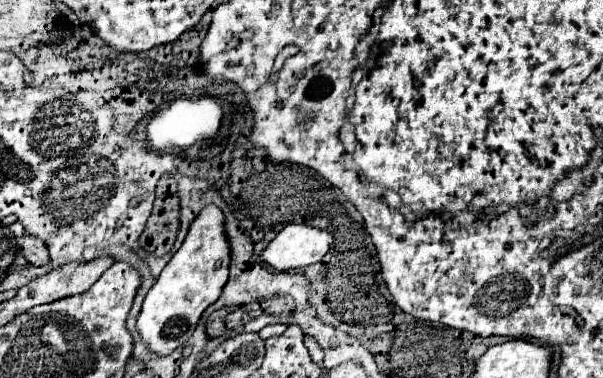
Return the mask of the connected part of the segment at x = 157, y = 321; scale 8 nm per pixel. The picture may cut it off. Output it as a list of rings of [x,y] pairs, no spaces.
[[[207,205],[191,223],[183,245],[165,265],[143,301],[137,329],[149,349],[157,355],[169,355],[191,337],[203,311],[219,299],[221,289],[229,279],[229,261],[231,243],[225,233],[225,215],[217,205]]]

